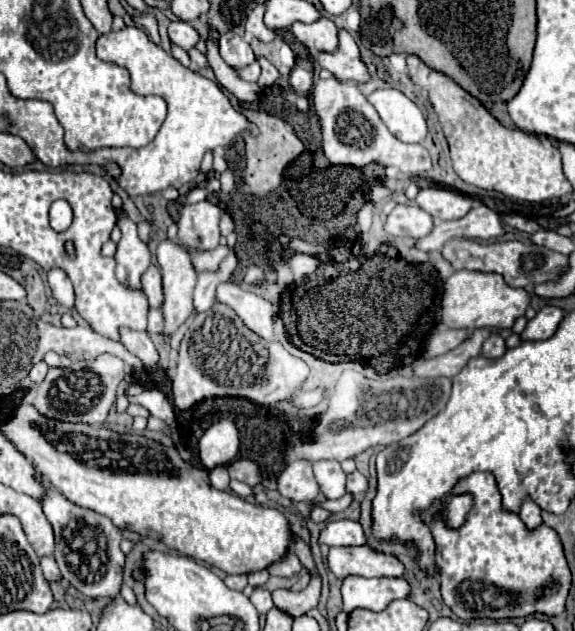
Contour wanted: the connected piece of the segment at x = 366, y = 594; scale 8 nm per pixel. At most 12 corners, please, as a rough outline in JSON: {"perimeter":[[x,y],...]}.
{"perimeter":[[348,576],[344,612],[382,612],[408,598],[404,578]]}

